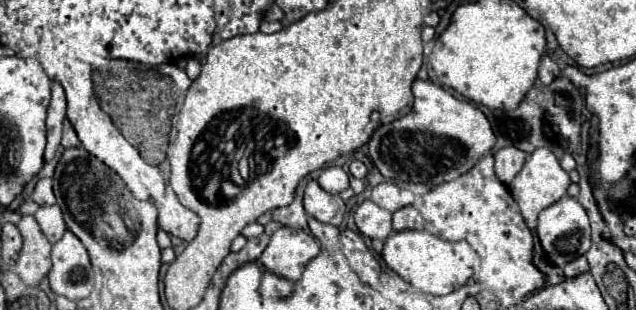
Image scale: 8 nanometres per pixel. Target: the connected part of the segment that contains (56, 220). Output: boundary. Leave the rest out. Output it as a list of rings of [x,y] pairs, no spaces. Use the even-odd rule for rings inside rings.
[[[43,205],[39,207],[39,211],[35,213],[35,219],[41,227],[41,231],[45,233],[45,237],[55,243],[63,237],[63,233],[67,231],[65,221],[63,221],[63,213],[57,205]]]

